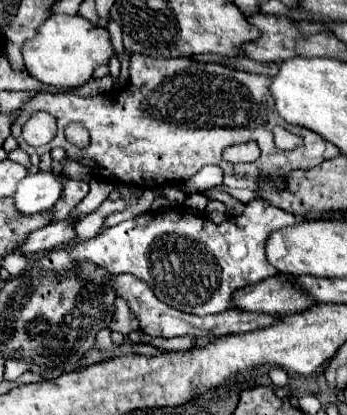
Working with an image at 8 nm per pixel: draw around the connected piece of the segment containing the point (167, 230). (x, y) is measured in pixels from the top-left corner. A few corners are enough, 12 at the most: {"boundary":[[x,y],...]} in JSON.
{"boundary":[[251,200],[213,224],[145,212],[35,266],[93,260],[195,316],[277,274],[275,230],[297,220]]}

